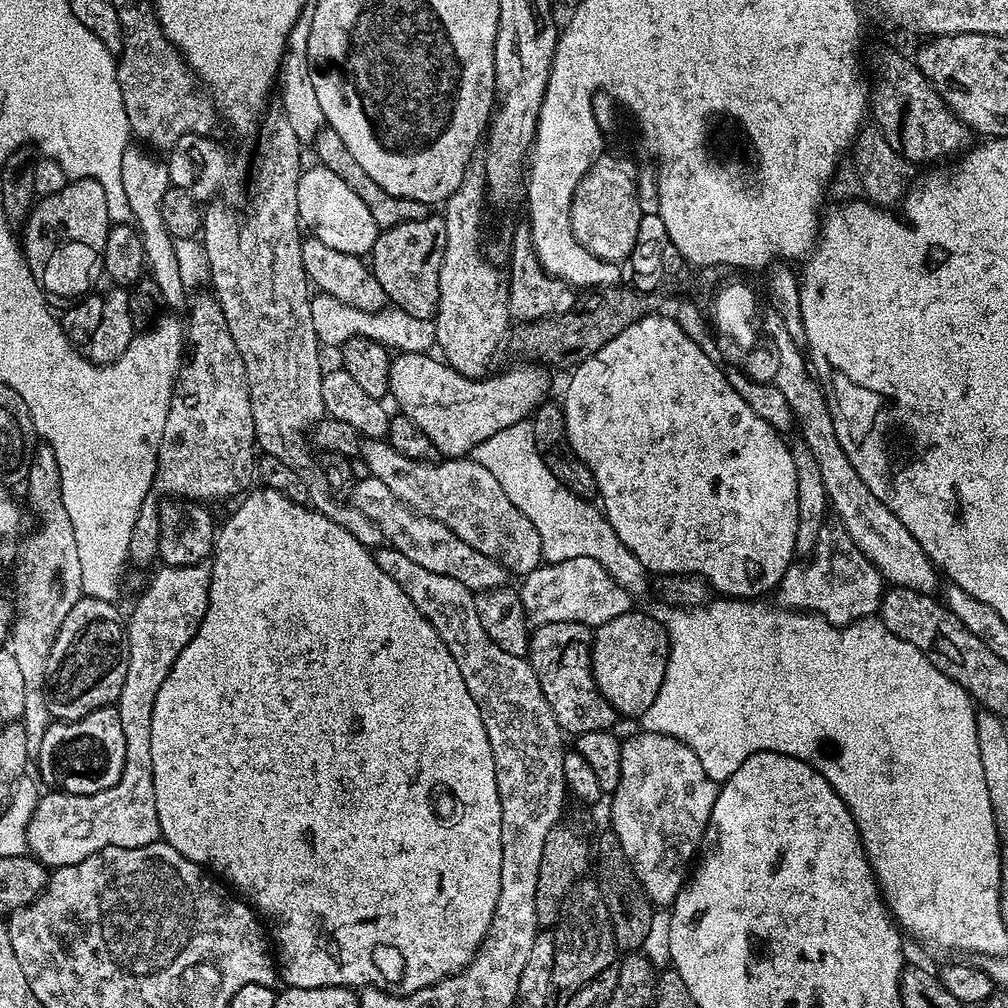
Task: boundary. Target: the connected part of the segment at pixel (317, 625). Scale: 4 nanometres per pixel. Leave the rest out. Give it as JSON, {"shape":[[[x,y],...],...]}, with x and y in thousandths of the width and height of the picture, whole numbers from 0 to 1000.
{"shape":[[[259,483],[258,488],[254,487],[247,487],[237,497],[239,500],[235,502],[234,509],[222,521],[217,521],[212,547],[208,553],[210,576],[206,604],[192,633],[188,633],[181,649],[177,649],[169,669],[165,669],[165,677],[161,677],[153,692],[153,704],[149,712],[149,756],[153,772],[153,796],[157,800],[157,819],[162,836],[173,839],[173,843],[177,843],[177,847],[181,847],[188,855],[197,857],[207,866],[221,871],[263,914],[271,913],[270,921],[268,917],[268,929],[276,945],[276,968],[279,973],[283,972],[281,975],[285,979],[360,982],[372,978],[392,982],[397,986],[426,980],[428,976],[441,972],[444,968],[451,968],[468,953],[476,937],[488,923],[488,912],[494,899],[498,875],[498,796],[494,788],[490,748],[486,744],[486,732],[482,732],[478,708],[470,692],[466,692],[466,685],[462,685],[458,665],[454,665],[450,649],[442,645],[442,637],[435,633],[431,621],[427,621],[427,617],[417,608],[415,601],[411,601],[411,597],[403,591],[403,585],[399,585],[399,581],[395,581],[395,577],[391,577],[391,573],[387,573],[387,569],[383,569],[383,565],[375,562],[372,551],[362,544],[359,538],[355,538],[351,530],[327,518],[327,514],[323,514],[313,504],[294,500],[270,484]]]}

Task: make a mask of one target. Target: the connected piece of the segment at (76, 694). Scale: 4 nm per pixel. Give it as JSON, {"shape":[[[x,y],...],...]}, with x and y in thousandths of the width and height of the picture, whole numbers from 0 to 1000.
{"shape":[[[83,591],[81,594],[77,596],[77,598],[73,601],[73,605],[69,605],[69,609],[65,609],[65,617],[62,617],[62,621],[58,625],[58,629],[54,633],[54,637],[52,638],[52,644],[50,645],[50,653],[48,654],[48,664],[46,665],[46,681],[44,682],[44,688],[46,688],[46,696],[48,697],[48,709],[49,711],[55,712],[57,715],[63,716],[65,714],[79,714],[85,708],[89,708],[93,704],[97,704],[98,702],[106,702],[108,700],[114,699],[116,695],[119,693],[119,686],[121,685],[121,677],[125,677],[125,665],[127,664],[127,640],[125,638],[125,623],[121,618],[121,611],[119,615],[119,607],[115,604],[116,600],[109,595],[98,595],[97,593],[89,593],[88,591]]]}

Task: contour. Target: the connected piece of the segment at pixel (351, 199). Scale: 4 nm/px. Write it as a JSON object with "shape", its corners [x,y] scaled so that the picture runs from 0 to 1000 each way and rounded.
{"shape":[[[316,165],[303,166],[296,181],[296,212],[298,221],[309,233],[313,234],[330,248],[339,248],[339,252],[351,252],[358,256],[368,251],[375,233],[375,227],[363,200],[335,177],[328,169]]]}

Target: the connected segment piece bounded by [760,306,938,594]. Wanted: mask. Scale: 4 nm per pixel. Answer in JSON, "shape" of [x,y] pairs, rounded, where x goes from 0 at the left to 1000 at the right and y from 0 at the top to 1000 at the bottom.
{"shape":[[[765,304],[757,307],[754,323],[757,332],[762,333],[763,342],[772,353],[772,366],[767,381],[780,395],[785,406],[787,418],[794,423],[793,434],[802,442],[813,467],[822,503],[829,508],[831,518],[836,522],[844,537],[851,542],[861,557],[868,562],[882,580],[890,583],[902,583],[908,587],[925,589],[930,586],[929,571],[931,564],[925,560],[923,553],[915,546],[914,540],[903,526],[896,522],[885,507],[871,498],[871,494],[863,489],[863,484],[851,473],[850,467],[843,461],[831,438],[827,427],[826,413],[821,399],[810,375],[805,371],[795,344],[790,342],[774,312]]]}

